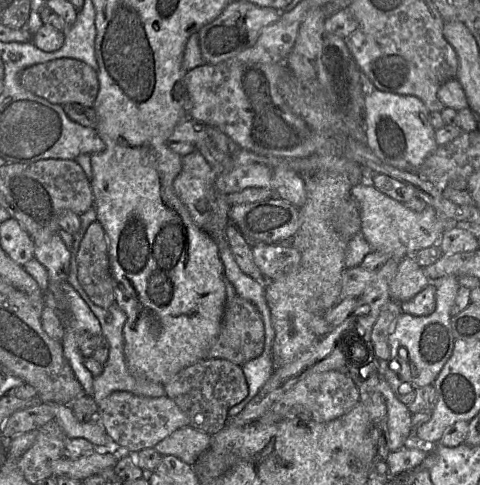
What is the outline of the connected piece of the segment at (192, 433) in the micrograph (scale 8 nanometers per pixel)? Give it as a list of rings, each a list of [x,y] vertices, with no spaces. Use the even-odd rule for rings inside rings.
[[[191,426],[182,427],[154,446],[160,455],[174,455],[189,465],[209,447],[211,435]]]

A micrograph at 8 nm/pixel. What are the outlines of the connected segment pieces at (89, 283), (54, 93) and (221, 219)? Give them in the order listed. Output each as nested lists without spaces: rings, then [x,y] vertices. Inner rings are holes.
[[[93,222],[86,230],[76,254],[77,278],[91,301],[102,307],[108,308],[115,301],[113,277],[111,275],[108,241],[100,222]]]
[[[58,58],[32,65],[21,72],[20,83],[34,95],[59,105],[77,103],[91,108],[98,92],[96,70],[74,58]]]
[[[197,151],[182,156],[182,171],[173,182],[173,188],[180,200],[186,205],[192,219],[203,228],[221,248],[229,247],[226,227],[230,223],[228,218],[229,204],[227,198],[216,188],[217,172],[207,160]]]

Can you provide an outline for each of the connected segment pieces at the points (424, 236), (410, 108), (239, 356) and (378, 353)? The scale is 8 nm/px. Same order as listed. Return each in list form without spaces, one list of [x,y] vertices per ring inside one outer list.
[[[370,182],[355,185],[351,192],[360,209],[361,232],[365,239],[372,250],[390,258],[402,260],[421,249],[437,245],[444,231],[452,224],[452,221],[443,218],[431,205],[427,204],[423,211],[416,212],[382,193]]]
[[[375,89],[364,96],[365,144],[383,162],[401,170],[417,171],[438,147],[429,113],[425,104],[414,95]]]
[[[236,295],[225,304],[220,333],[208,352],[208,359],[229,360],[240,367],[260,356],[264,350],[265,328],[257,307],[249,300]]]
[[[394,300],[388,301],[373,325],[371,344],[374,356],[379,360],[387,360],[390,356],[388,337],[392,332],[397,318],[402,314],[400,305]]]

